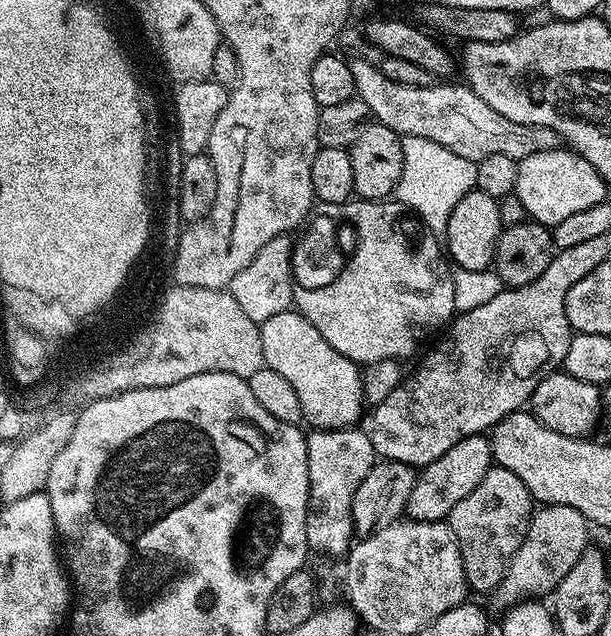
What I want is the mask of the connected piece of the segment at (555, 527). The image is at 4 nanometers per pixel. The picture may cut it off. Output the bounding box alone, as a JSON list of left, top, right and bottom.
[492,505,591,611]

